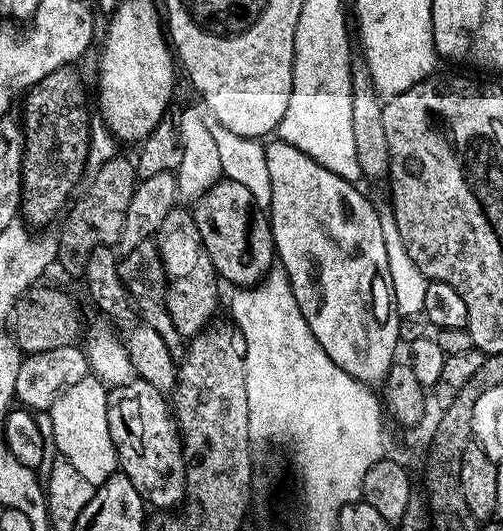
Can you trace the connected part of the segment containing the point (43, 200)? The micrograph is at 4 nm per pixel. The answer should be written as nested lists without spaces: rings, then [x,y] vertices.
[[[64,68],[51,72],[24,95],[25,114],[20,115],[20,120],[21,131],[25,133],[25,151],[21,169],[19,214],[33,228],[47,225],[57,213],[60,215],[66,209],[78,189],[77,181],[89,162],[91,121],[85,111],[81,78],[73,70]]]

